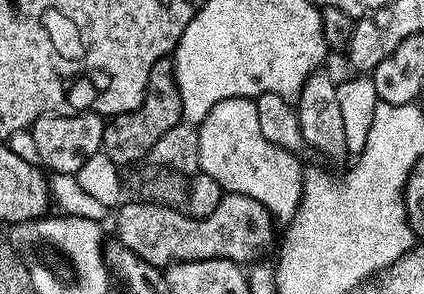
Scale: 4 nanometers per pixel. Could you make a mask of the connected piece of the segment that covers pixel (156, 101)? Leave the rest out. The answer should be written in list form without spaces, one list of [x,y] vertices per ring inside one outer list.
[[[165,57],[154,61],[146,85],[142,105],[125,115],[113,115],[104,124],[104,142],[102,151],[117,165],[136,163],[139,159],[147,160],[159,139],[170,133],[174,125],[183,120],[182,97],[176,84],[176,68],[171,58]]]

